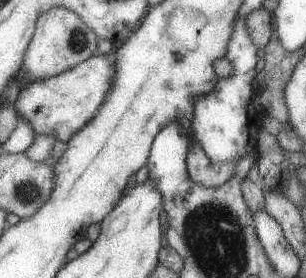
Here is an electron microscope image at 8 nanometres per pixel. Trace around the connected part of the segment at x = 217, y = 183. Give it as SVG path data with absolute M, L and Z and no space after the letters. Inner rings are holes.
M195 145L191 149L188 162L190 179L205 188L219 188L235 176L237 160L230 164L218 163L213 165L211 159L207 157L205 151L199 145Z

